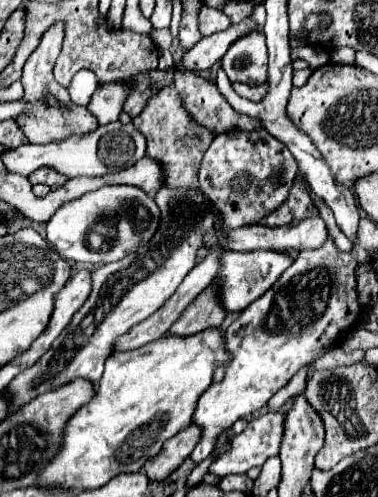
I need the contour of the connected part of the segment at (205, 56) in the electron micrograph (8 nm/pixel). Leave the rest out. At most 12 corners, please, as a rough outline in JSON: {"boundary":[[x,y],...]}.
{"boundary":[[249,20],[201,38],[181,58],[191,72],[217,64],[227,48],[255,30]]}

